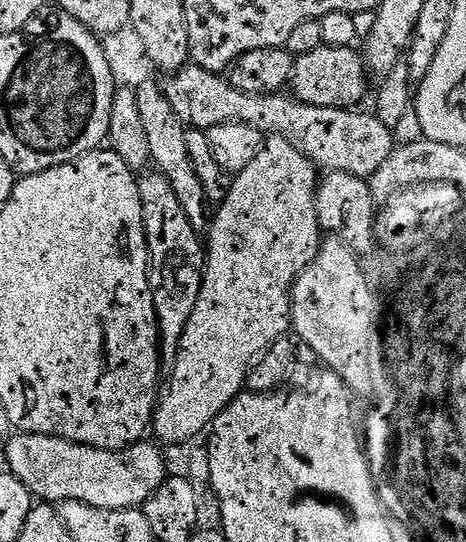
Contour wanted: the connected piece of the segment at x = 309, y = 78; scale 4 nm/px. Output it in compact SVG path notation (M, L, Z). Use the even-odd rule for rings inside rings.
M318 46L312 52L307 52L303 57L294 61L294 72L291 76L290 87L295 87L293 92L294 99L309 107L335 107L354 109L367 96L367 76L369 69L365 63L364 57L355 53L354 47L331 48Z

